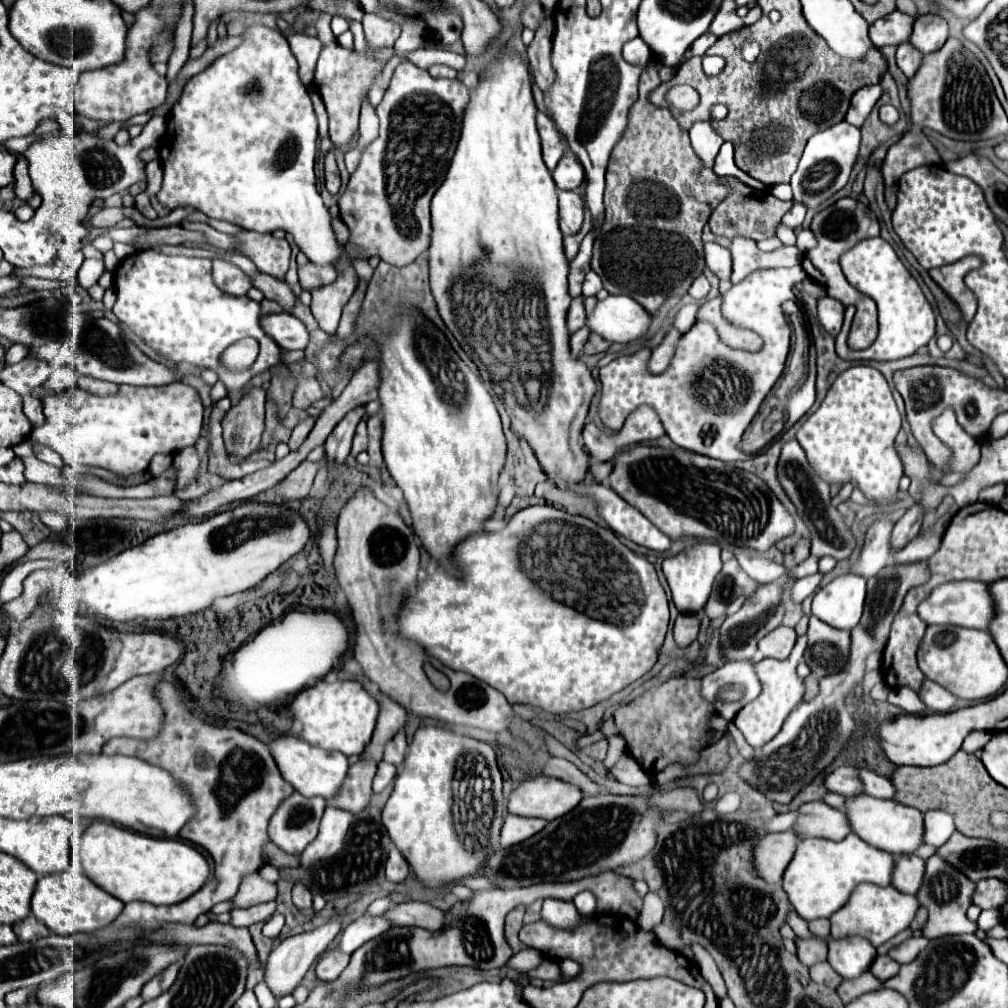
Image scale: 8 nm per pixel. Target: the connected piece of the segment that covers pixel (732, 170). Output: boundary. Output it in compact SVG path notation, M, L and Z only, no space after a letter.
M724 142L718 156L716 156L716 162L714 162L714 172L718 176L734 176L738 180L742 180L744 184L756 189L764 190L766 186L762 182L750 178L746 172L742 172L736 164L734 164L734 146L730 142Z

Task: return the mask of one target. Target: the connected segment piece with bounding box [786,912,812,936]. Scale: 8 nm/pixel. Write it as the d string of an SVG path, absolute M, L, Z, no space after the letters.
M788 912L786 922L788 922L790 928L796 932L796 936L812 936L812 934L808 932L808 924L806 924L796 912Z

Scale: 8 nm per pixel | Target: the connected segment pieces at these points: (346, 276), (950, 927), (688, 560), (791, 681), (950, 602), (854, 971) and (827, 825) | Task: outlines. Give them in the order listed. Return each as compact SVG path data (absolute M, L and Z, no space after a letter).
M348 254L338 262L338 270L340 274L334 284L312 290L312 304L310 304L312 314L318 320L320 328L330 336L336 332L342 308L352 298L358 282L358 276L352 266L352 258Z
M938 856L928 858L924 880L922 880L922 886L916 894L918 904L928 910L928 920L922 928L922 936L930 940L930 938L946 936L946 934L964 934L964 932L974 934L978 924L970 922L966 918L966 910L972 904L972 900L970 900L972 892L974 892L974 882L970 882L966 876L962 876L962 872L956 872L956 868L952 868L950 864L946 864Z
M698 540L696 544L692 544L690 548L666 558L662 562L662 570L664 576L668 580L668 586L672 590L672 601L676 604L676 608L680 612L700 612L710 596L712 590L712 582L718 576L722 568L722 560L720 560L720 546L712 540Z
M798 636L798 640L796 640L796 644L794 644L794 648L792 648L792 652L790 652L788 658L784 658L784 660L764 658L764 660L760 660L760 662L756 664L756 674L758 674L758 678L760 678L760 682L762 682L762 692L760 692L760 696L758 696L756 700L752 700L750 704L746 704L746 706L736 714L736 718L734 718L736 728L744 734L746 742L748 742L752 748L760 748L760 746L764 746L768 740L772 740L772 738L780 732L786 716L802 702L804 682L798 678L796 666L798 666L798 662L800 662L802 652L804 652L804 638L806 638L806 636Z
M976 580L946 582L942 586L936 586L932 594L920 602L918 616L926 624L952 624L952 626L988 630L988 624L994 616L994 604L992 604L988 586L984 582L976 582Z
M846 936L842 940L828 938L828 964L842 978L856 978L866 972L876 958L876 948L862 936Z
M808 802L798 808L798 818L794 822L794 832L800 838L828 838L842 840L852 830L846 814L830 808L824 802Z

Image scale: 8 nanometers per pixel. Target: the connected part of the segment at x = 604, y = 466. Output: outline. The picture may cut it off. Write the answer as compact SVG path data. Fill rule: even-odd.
M612 460L610 462L592 462L592 478L594 478L594 482L604 482L608 476L610 476L610 472L612 472Z

